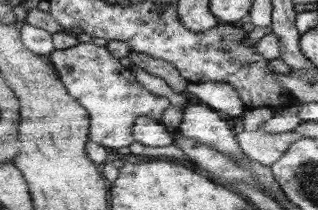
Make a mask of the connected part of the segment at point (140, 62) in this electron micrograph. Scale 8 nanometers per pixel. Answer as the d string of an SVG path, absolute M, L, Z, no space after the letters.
M130 51L127 59L129 59L131 64L137 65L149 74L162 77L174 92L186 93L185 89L189 81L184 79L176 70L176 67L172 63L168 63L169 61L137 51Z

